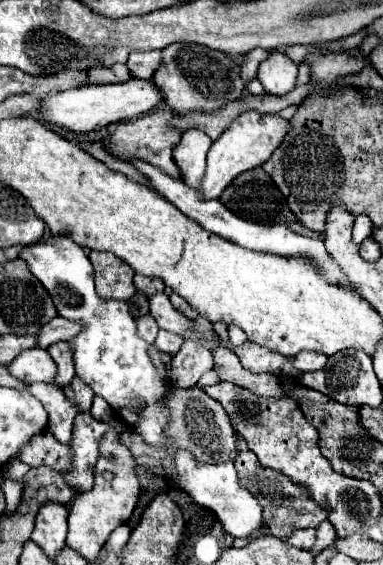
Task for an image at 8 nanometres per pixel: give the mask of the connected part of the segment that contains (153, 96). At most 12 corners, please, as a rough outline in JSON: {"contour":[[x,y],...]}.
{"contour":[[152,81],[84,85],[44,97],[40,113],[74,133],[152,111]]}

